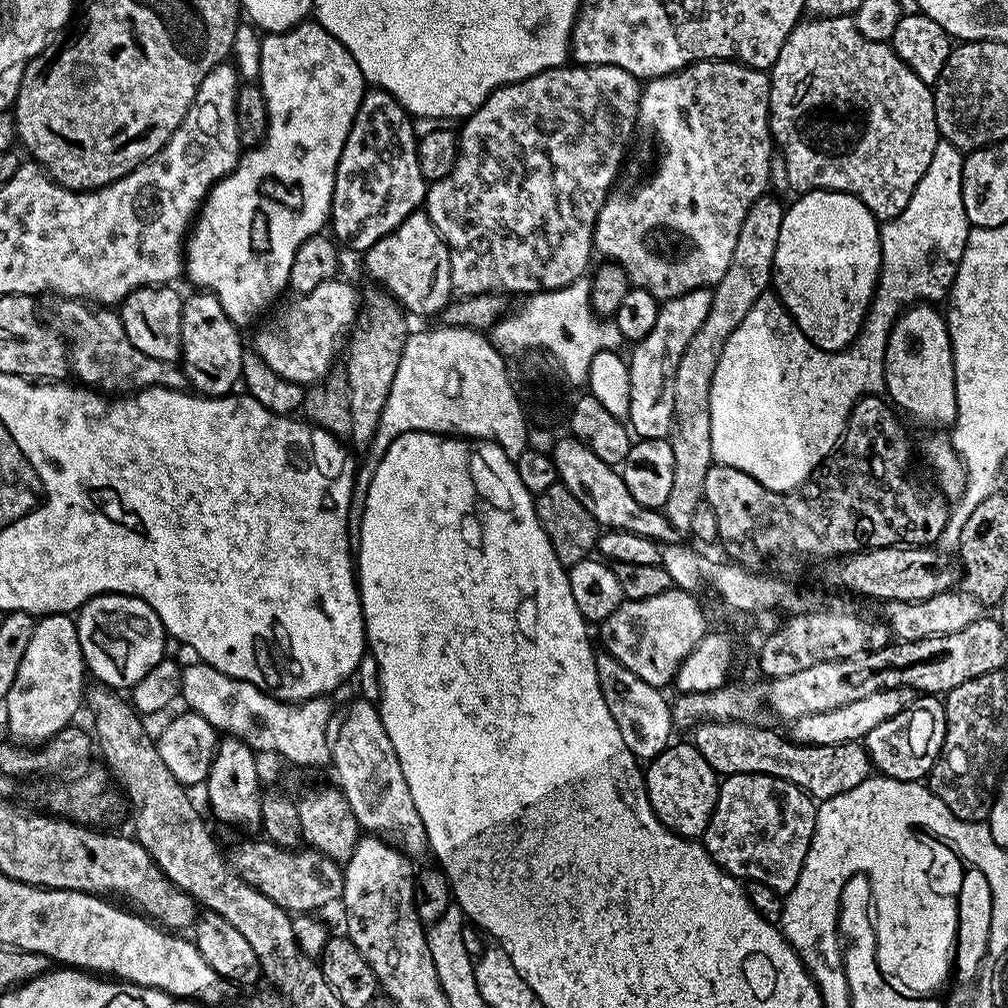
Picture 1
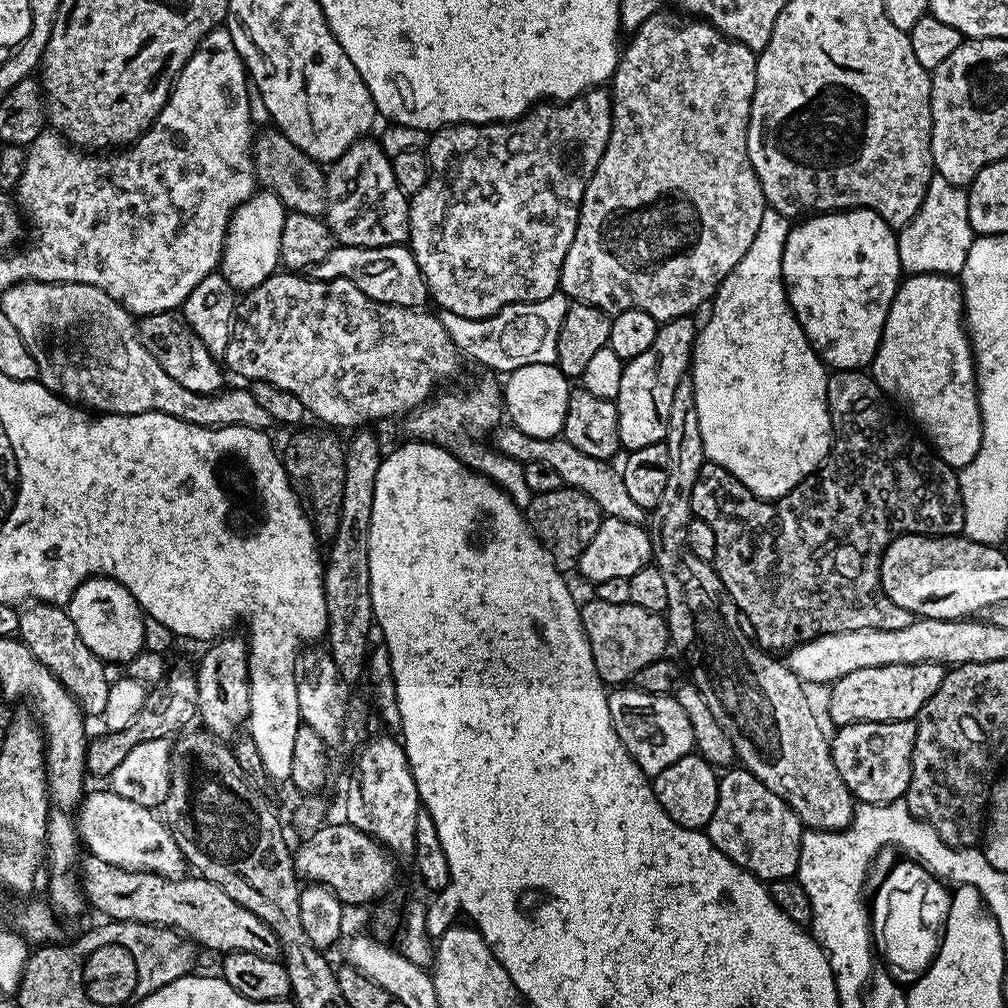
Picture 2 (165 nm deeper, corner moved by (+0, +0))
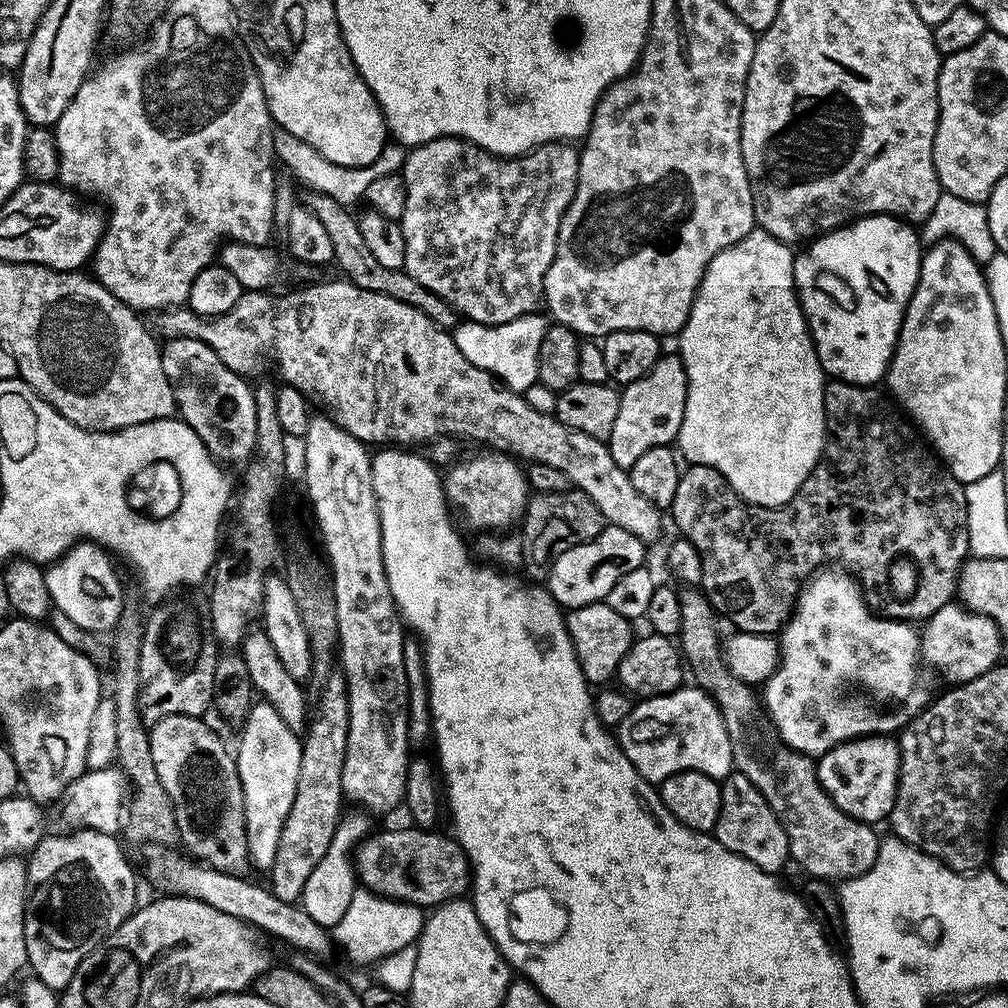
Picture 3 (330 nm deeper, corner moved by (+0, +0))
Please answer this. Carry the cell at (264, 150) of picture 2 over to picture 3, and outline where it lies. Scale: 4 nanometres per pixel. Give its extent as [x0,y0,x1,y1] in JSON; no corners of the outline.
[302,191,458,329]

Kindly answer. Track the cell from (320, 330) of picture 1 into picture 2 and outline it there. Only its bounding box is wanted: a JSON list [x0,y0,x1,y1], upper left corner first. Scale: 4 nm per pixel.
[222,270,462,430]

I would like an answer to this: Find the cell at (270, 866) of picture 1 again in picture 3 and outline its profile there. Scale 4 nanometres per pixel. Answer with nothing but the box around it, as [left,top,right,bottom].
[354,827,472,910]

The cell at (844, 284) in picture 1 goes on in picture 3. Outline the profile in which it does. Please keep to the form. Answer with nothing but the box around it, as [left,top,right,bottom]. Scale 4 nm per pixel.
[792,216,922,386]

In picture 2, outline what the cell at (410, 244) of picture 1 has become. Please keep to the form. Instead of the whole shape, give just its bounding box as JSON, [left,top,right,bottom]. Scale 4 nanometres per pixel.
[310,244,429,308]

